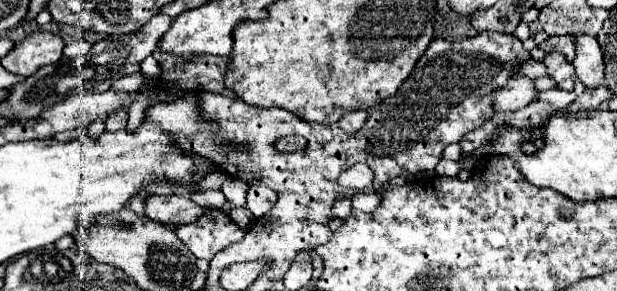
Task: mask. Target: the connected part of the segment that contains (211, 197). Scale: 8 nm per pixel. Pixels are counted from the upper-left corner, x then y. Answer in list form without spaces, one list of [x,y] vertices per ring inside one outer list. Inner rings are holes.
[[[206,190],[206,192],[192,192],[190,198],[200,204],[202,208],[216,208],[221,209],[224,204],[222,192],[220,190]]]

